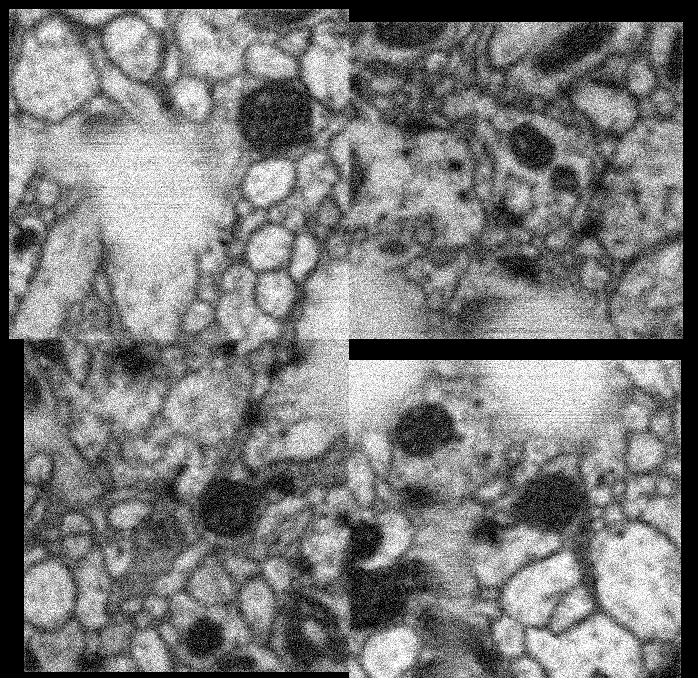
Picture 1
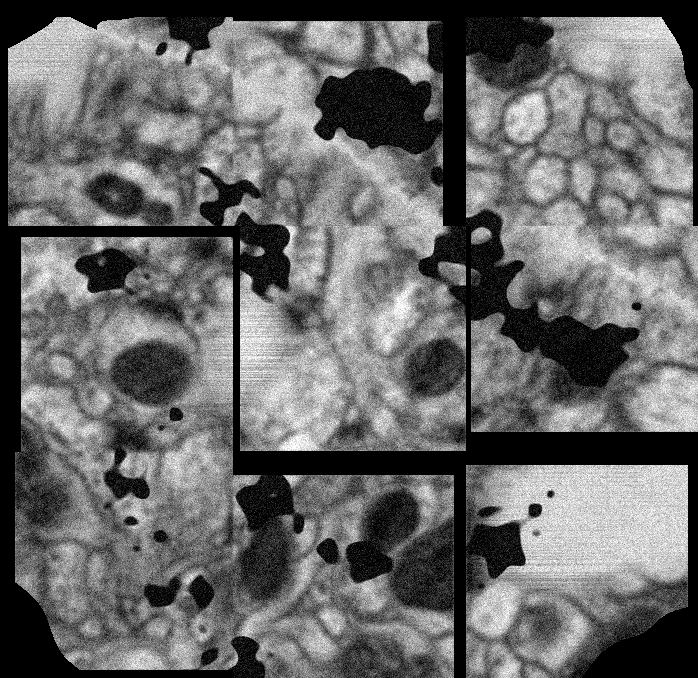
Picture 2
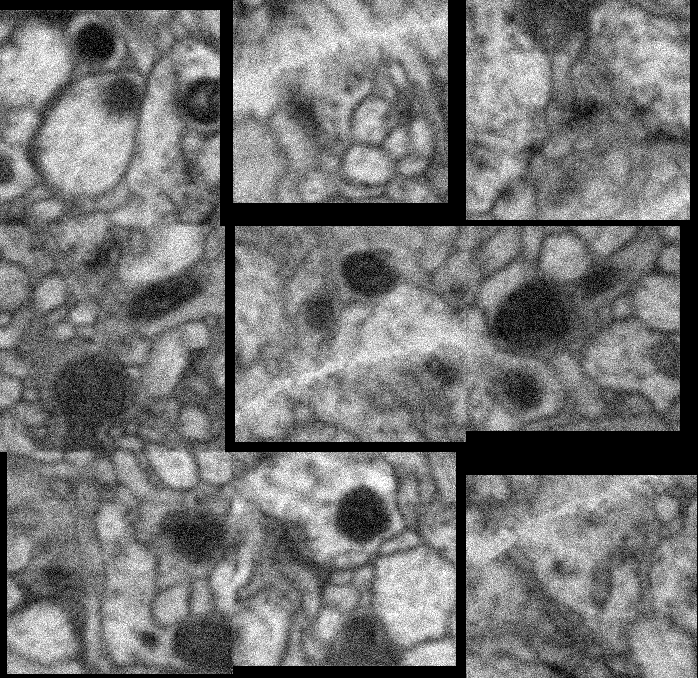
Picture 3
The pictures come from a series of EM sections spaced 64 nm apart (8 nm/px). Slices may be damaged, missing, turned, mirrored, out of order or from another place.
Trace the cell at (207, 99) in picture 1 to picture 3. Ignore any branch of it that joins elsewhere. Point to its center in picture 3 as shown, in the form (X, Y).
(112, 526)

